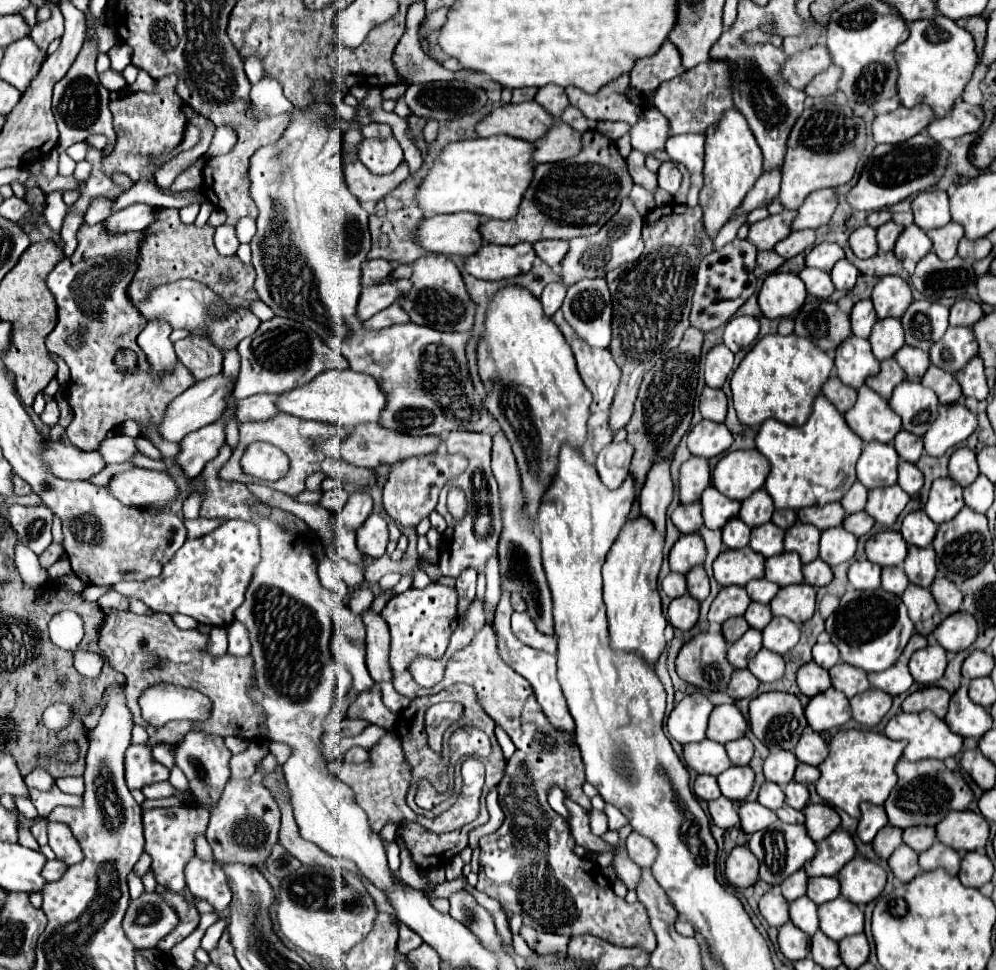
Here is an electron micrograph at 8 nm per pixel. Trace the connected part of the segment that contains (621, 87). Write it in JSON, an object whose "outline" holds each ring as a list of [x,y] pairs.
{"outline":[[[628,73],[604,85],[594,95],[584,93],[578,87],[566,87],[566,93],[572,105],[588,119],[596,121],[626,121],[628,125],[634,125],[646,109],[646,99],[636,89],[630,89]]]}

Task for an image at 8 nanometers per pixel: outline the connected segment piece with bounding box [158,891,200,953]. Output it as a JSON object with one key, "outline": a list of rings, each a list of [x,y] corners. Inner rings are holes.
{"outline":[[[160,891],[160,895],[166,899],[166,903],[168,903],[170,907],[174,907],[174,911],[178,913],[178,919],[180,919],[178,927],[176,927],[170,935],[166,935],[166,937],[160,941],[160,945],[158,945],[158,949],[166,953],[166,951],[170,951],[176,943],[180,943],[182,939],[186,939],[186,937],[196,929],[198,919],[200,919],[200,913],[198,913],[198,909],[196,909],[190,901],[186,901],[180,893]]]}

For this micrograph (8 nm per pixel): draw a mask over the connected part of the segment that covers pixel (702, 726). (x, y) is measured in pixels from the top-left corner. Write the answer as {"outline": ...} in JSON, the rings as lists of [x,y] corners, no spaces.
{"outline":[[[704,693],[686,695],[668,717],[668,733],[680,743],[696,743],[706,737],[708,717],[714,705]]]}

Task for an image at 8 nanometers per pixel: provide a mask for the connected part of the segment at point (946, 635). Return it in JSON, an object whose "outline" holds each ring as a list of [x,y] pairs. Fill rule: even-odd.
{"outline":[[[952,613],[948,615],[936,629],[934,637],[938,645],[942,645],[948,653],[958,653],[968,649],[978,635],[978,625],[976,619],[970,613]]]}

